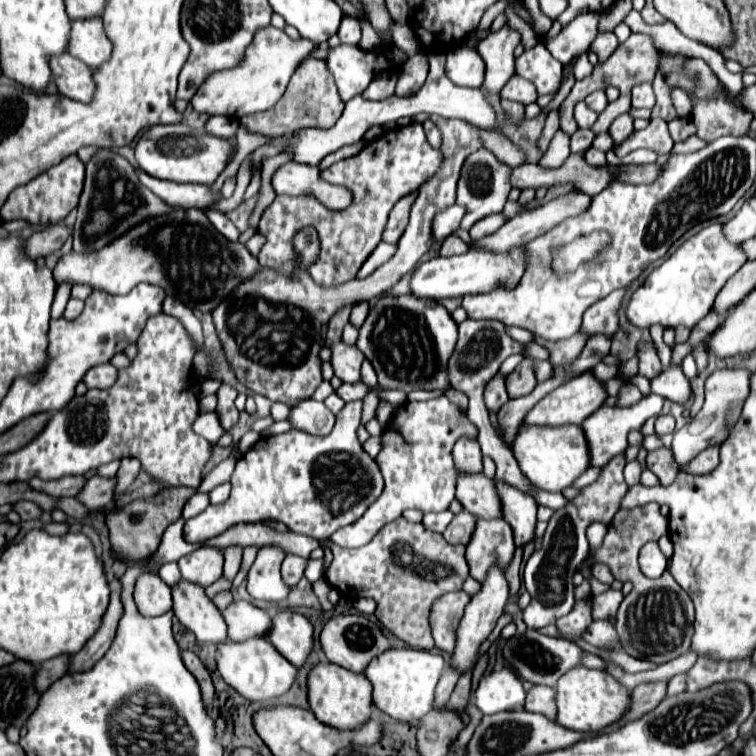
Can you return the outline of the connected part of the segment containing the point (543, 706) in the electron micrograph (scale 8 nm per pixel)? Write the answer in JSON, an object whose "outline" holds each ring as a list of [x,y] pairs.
{"outline":[[[531,687],[527,691],[527,701],[525,701],[525,711],[531,713],[541,713],[547,719],[555,721],[557,719],[557,707],[555,707],[555,689],[553,687]]]}

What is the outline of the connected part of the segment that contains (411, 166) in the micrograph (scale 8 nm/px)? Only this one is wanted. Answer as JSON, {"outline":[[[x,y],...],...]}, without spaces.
{"outline":[[[421,123],[397,127],[389,131],[387,137],[389,139],[385,139],[383,133],[359,155],[343,159],[323,171],[323,177],[329,183],[343,185],[353,191],[353,205],[349,205],[349,209],[329,211],[321,207],[317,199],[287,199],[287,195],[275,197],[259,221],[259,233],[267,237],[267,243],[257,257],[263,267],[273,267],[285,275],[291,275],[297,269],[299,259],[293,249],[293,237],[305,227],[315,227],[319,235],[319,257],[307,269],[311,279],[321,287],[337,287],[355,279],[363,261],[379,245],[391,207],[403,195],[417,191],[419,185],[429,179],[441,165],[441,153],[427,143]]]}

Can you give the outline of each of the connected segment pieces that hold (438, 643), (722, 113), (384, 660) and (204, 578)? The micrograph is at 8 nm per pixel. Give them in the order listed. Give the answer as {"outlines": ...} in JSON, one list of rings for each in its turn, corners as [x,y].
{"outlines":[[[[453,591],[449,595],[443,595],[435,605],[433,605],[433,615],[431,615],[431,627],[433,627],[433,639],[435,647],[451,653],[455,647],[455,631],[459,627],[459,621],[463,617],[463,611],[471,597],[465,591]]],[[[729,95],[717,101],[697,101],[693,99],[691,119],[697,125],[697,137],[705,141],[719,139],[723,135],[745,135],[749,131],[749,123],[753,115],[741,111],[733,105]]],[[[389,649],[371,659],[365,667],[365,677],[373,683],[373,703],[379,711],[397,721],[419,721],[431,711],[435,685],[443,673],[445,661],[439,653],[423,649]]],[[[201,547],[191,555],[179,559],[181,577],[203,587],[211,585],[223,575],[223,553],[217,547]]]]}

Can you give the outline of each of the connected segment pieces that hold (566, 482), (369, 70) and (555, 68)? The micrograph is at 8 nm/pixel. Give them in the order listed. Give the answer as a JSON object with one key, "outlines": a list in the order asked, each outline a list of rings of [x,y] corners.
{"outlines":[[[[523,423],[519,427],[517,439],[511,445],[511,451],[523,471],[523,475],[537,487],[545,491],[561,491],[569,487],[587,467],[589,467],[589,451],[587,441],[579,425],[563,425],[563,427],[541,427]]],[[[339,45],[339,47],[331,49],[327,65],[329,65],[331,75],[335,77],[335,83],[337,83],[341,99],[347,103],[355,95],[361,95],[379,73],[393,71],[399,65],[403,65],[405,61],[407,61],[407,55],[401,49],[397,49],[395,45],[383,45],[383,47],[377,47],[373,51],[363,51],[363,49],[353,47],[353,45]]],[[[539,43],[533,49],[527,49],[517,61],[515,61],[517,73],[525,79],[529,79],[539,95],[553,95],[559,89],[561,83],[561,69],[563,65]]]]}

